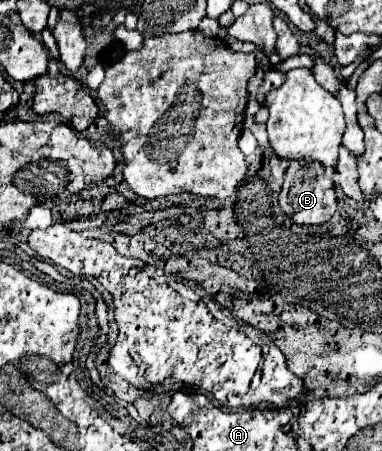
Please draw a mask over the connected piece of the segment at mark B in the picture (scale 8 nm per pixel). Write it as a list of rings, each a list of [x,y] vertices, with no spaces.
[[[300,160],[290,162],[278,202],[280,202],[280,208],[284,210],[284,214],[288,214],[296,224],[328,222],[332,218],[332,214],[336,212],[336,204],[338,204],[336,200],[338,198],[336,198],[334,182],[326,176],[326,170],[324,170],[324,166],[320,166],[320,162],[300,162]]]

